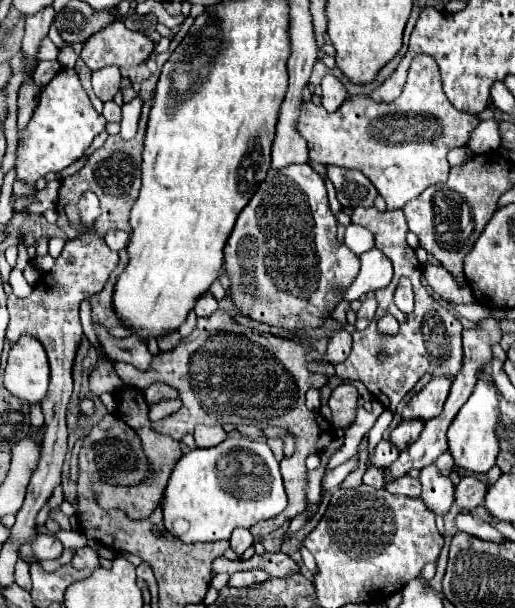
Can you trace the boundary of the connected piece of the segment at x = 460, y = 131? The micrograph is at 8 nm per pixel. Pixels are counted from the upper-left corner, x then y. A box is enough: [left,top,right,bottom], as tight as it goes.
[296,56,480,210]

